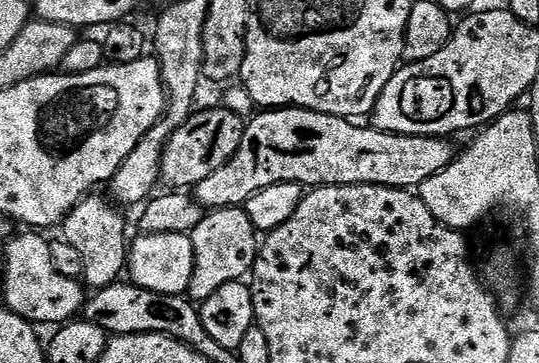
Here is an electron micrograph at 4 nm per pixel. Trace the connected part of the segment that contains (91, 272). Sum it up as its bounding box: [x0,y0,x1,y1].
[61,195,129,290]

